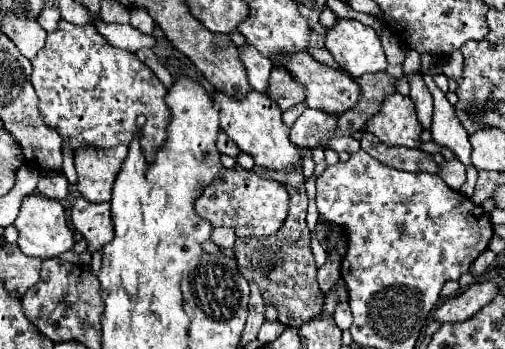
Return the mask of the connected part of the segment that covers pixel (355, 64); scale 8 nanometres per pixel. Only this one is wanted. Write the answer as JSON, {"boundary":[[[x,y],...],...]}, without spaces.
{"boundary":[[[336,20],[326,32],[324,46],[340,64],[340,68],[354,76],[382,72],[388,66],[376,30],[358,20]]]}

